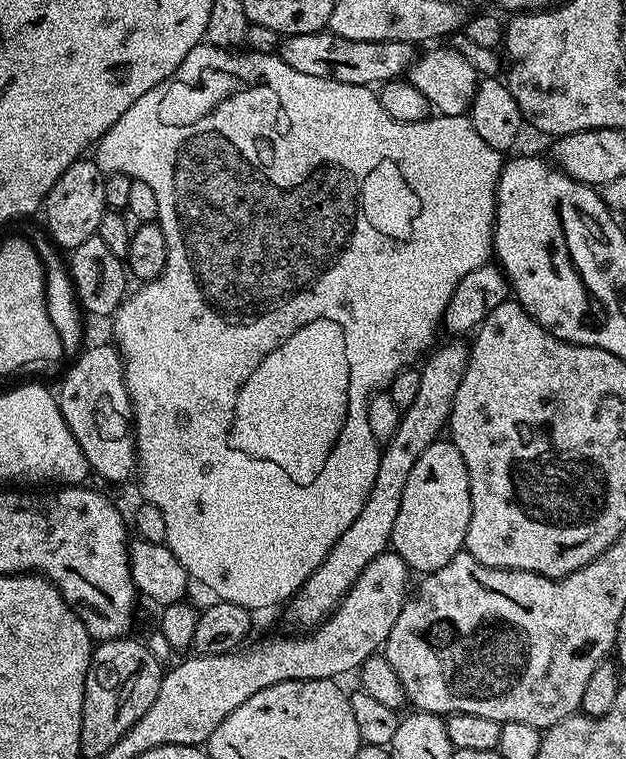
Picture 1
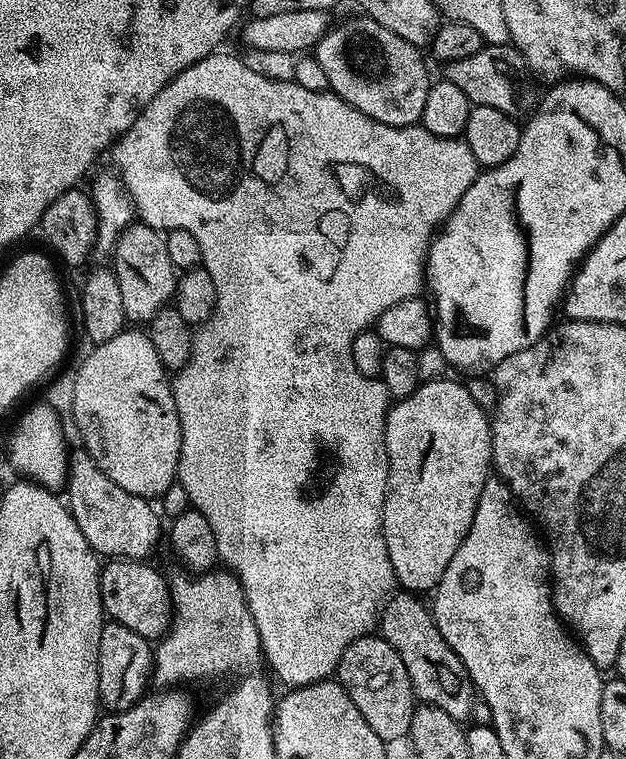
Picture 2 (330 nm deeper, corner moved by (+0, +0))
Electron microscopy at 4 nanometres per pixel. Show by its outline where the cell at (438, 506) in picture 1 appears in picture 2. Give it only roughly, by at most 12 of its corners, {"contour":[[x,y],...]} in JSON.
{"contour":[[456,380],[388,409],[384,537],[396,583],[440,585],[492,462]]}

